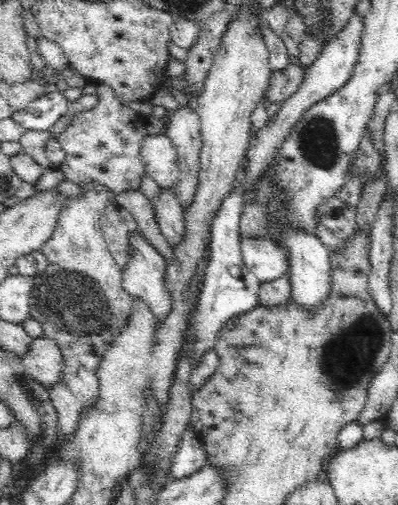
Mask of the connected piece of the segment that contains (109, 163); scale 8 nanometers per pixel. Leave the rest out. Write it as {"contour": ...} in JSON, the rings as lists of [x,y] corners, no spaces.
{"contour":[[[99,84],[95,92],[99,97],[97,106],[75,114],[71,124],[56,139],[65,153],[59,168],[66,180],[81,187],[99,183],[115,194],[124,190],[139,190],[141,177],[146,174],[140,150],[142,141],[149,136],[144,118],[121,104],[113,88]]]}

